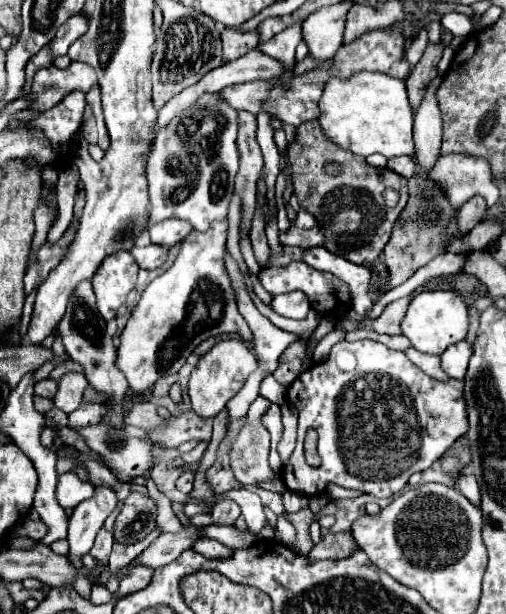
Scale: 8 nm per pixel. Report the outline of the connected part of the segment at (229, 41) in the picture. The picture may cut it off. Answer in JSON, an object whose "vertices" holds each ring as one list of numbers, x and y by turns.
{"vertices":[[223,29,221,31,221,43,223,43,223,61,233,61,243,57,247,51,255,49,259,45,259,33,257,31,233,31]]}

